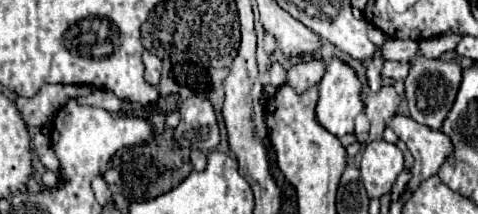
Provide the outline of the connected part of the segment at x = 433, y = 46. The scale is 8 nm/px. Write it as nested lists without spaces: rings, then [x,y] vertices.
[[[436,36],[419,42],[418,54],[427,58],[439,58],[443,52],[457,46],[457,36]]]

